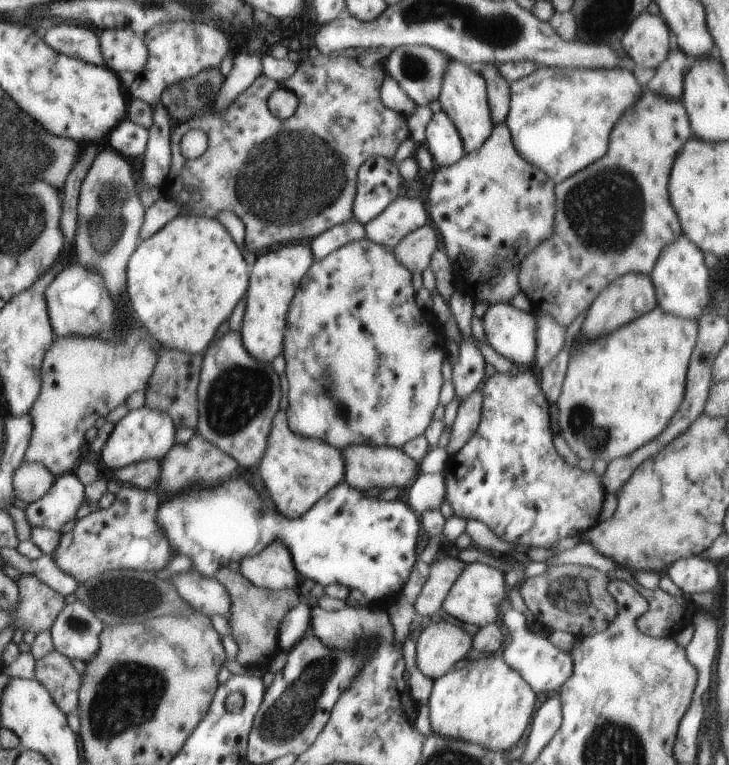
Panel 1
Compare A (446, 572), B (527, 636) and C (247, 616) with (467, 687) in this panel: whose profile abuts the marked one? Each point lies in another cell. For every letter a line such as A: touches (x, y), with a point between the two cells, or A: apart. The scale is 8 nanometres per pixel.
A: apart
B: touches (520, 675)
C: apart

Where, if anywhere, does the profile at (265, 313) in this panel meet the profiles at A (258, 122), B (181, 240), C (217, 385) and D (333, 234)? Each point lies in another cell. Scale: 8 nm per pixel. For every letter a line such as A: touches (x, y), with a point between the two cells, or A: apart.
A: touches (278, 246)
B: touches (248, 282)
C: touches (249, 352)
D: touches (311, 251)

